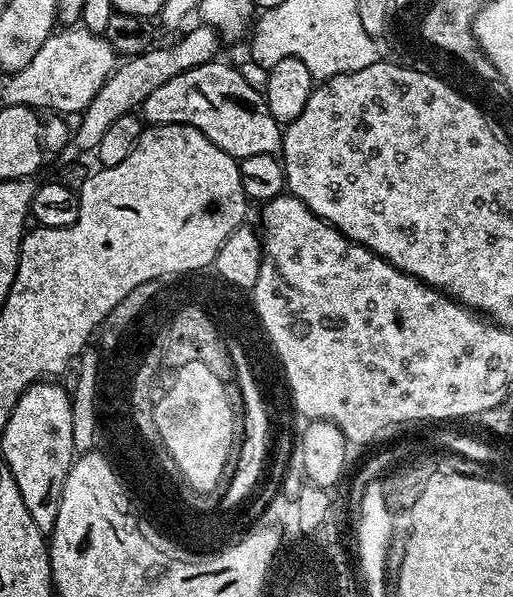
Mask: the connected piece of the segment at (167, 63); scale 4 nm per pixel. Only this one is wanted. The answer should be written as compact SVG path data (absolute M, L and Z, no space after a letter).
M196 26L186 34L182 40L174 44L165 44L148 48L143 54L122 59L114 68L113 73L99 86L99 94L91 98L84 112L80 113L81 120L71 132L71 142L65 147L64 159L73 160L77 152L92 153L99 146L103 134L119 118L136 113L141 105L145 103L147 94L153 93L163 82L175 78L175 74L183 74L183 70L191 70L195 66L203 66L208 60L218 55L217 44L219 37L214 28Z

